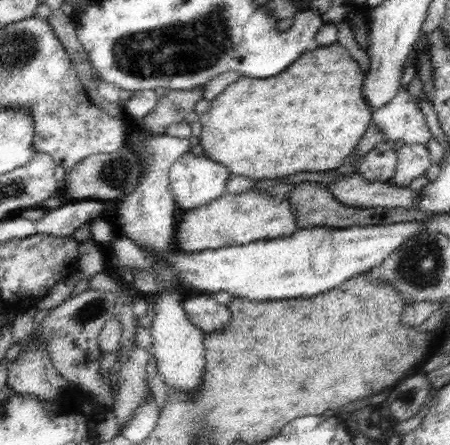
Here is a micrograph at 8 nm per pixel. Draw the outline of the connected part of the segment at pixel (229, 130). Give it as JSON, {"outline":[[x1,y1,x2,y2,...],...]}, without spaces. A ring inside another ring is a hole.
{"outline":[[338,40,329,46,318,46,312,51,304,52,281,74,269,78,269,80,253,80,253,78,240,77,237,82,233,82,211,101,211,106,207,112,199,116,202,124,202,131,199,136,199,144,203,147,204,156,222,164,227,168,231,175,239,175,249,178,251,182,264,179,281,179,284,176,292,175,301,171,330,171,339,168,347,156,353,154,357,144,361,142,365,130,372,122,372,108,363,97,363,76,360,65,351,56,347,47,343,46]]}

